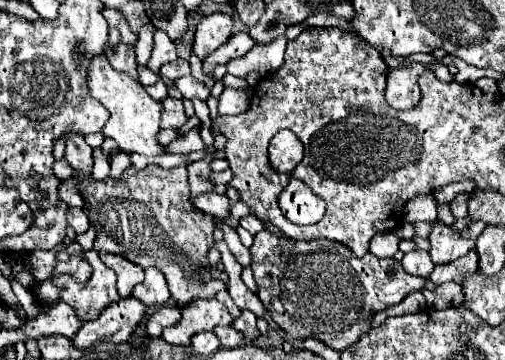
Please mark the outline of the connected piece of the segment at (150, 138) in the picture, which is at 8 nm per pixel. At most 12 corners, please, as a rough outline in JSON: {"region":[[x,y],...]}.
{"region":[[88,58],[86,86],[110,112],[102,128],[122,150],[166,154],[162,104],[118,72]]}

